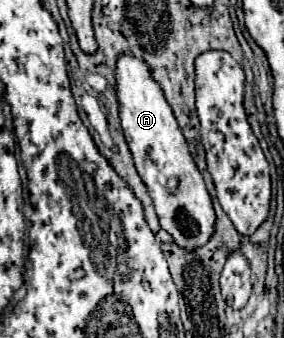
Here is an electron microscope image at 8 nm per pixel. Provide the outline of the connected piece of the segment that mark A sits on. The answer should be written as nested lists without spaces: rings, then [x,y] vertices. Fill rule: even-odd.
[[[123,54],[117,60],[115,90],[121,104],[121,126],[125,132],[125,140],[133,154],[137,172],[149,190],[163,230],[167,230],[173,236],[175,244],[183,246],[183,250],[197,250],[199,246],[205,246],[215,232],[215,210],[211,204],[211,196],[205,188],[201,172],[191,160],[187,142],[177,126],[173,110],[167,104],[159,84],[151,78],[147,64]],[[169,178],[179,180],[175,192],[167,192],[165,188]]]

